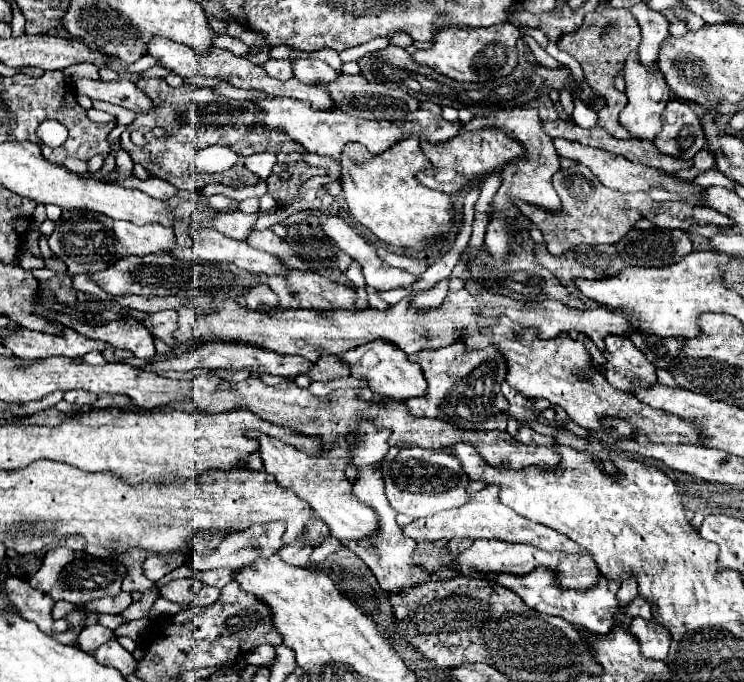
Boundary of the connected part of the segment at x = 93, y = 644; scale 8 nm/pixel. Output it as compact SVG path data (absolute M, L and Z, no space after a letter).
M97 623L97 625L91 625L91 627L85 627L85 629L81 631L79 639L77 639L77 647L79 647L81 651L93 655L95 649L97 649L101 643L107 641L107 635L113 637L113 631L107 629L107 627L103 627L103 625L99 625L99 623Z

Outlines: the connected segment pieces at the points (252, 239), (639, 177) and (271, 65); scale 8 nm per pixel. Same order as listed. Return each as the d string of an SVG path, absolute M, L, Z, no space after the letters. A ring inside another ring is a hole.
M269 229L251 231L251 235L247 235L245 243L251 245L251 247L255 247L255 249L261 249L261 251L267 251L267 253L279 257L279 259L281 259L285 265L289 265L289 267L303 269L303 271L309 271L309 269L311 269L311 267L307 267L307 265L289 249L289 245L287 245L281 237L277 237L277 235L275 235L273 231L269 231Z
M553 139L553 145L557 149L557 153L561 157L567 157L571 161L577 161L585 167L589 167L593 171L593 175L609 189L617 189L621 193L631 193L631 191L647 191L647 189L653 189L653 187L663 187L667 191L673 191L673 193L679 193L681 199L687 199L691 197L691 193L703 193L703 189L699 187L693 187L693 185L687 185L675 177L669 177L665 171L661 169L653 169L653 167L647 167L647 165L641 165L641 163L633 163L633 161L627 161L625 157L617 157L609 151L603 151L603 149L595 149L595 147L585 147L581 143L575 143L575 141L567 141L567 139Z
M271 59L271 61L267 61L263 65L263 69L267 71L267 75L271 75L271 77L275 77L279 81L287 81L287 79L293 77L293 69L291 69L291 61L289 59L285 59L285 61Z

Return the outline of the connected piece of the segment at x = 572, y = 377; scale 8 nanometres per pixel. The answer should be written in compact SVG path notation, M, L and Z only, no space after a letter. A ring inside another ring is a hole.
M507 321L497 323L497 327L491 327L491 331L467 331L467 335L463 335L463 339L459 339L459 343L463 343L467 347L467 351L477 351L483 347L493 345L499 355L503 355L503 359L507 359L507 383L519 391L525 397L543 397L553 405L561 405L565 409L565 413L581 427L591 429L591 431L601 431L601 415L619 415L621 419L633 423L635 427L643 429L643 425L647 423L647 437L651 433L655 433L655 439L651 441L667 441L667 443L693 443L693 445L701 445L699 437L695 435L693 425L687 425L687 421L663 413L663 411L651 411L649 407L641 405L635 397L631 397L629 393L614 388L605 379L605 375L601 375L597 371L597 367L593 367L591 363L591 355L587 353L585 345L581 345L579 341L573 341L567 333L559 333L553 339L539 339L535 335L533 329L521 329L519 325ZM579 375L591 375L591 383L581 383L577 377Z

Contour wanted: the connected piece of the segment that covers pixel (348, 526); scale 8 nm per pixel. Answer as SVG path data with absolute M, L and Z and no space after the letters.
M251 431L251 437L259 441L257 453L261 455L265 463L265 471L275 475L279 485L295 491L303 501L307 501L311 509L315 511L315 517L323 519L329 525L331 535L335 539L359 541L363 537L371 537L377 531L375 511L353 497L351 483L345 477L345 467L351 463L351 457L347 455L349 445L345 439L337 439L333 449L323 449L323 455L307 455L305 451L299 451L297 447L271 439L269 435L263 435L263 433Z

